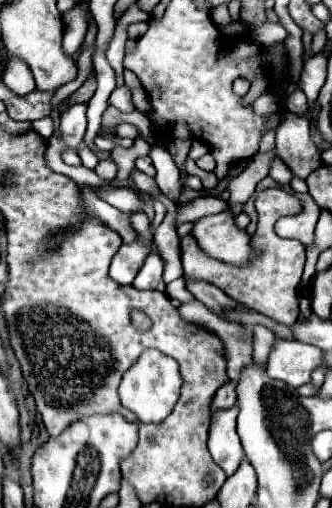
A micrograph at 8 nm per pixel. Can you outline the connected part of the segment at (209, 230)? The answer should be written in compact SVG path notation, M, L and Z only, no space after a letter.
M229 211L199 219L191 233L195 235L199 247L207 251L207 255L225 263L243 265L253 255L251 237L247 231L235 225Z

